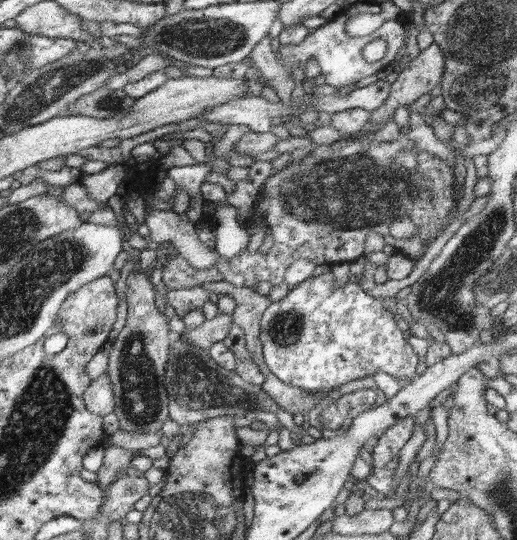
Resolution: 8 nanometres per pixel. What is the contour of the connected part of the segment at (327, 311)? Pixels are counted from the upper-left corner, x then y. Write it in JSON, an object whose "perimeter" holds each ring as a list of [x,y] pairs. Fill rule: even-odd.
{"perimeter":[[[332,271],[306,279],[293,287],[283,299],[271,302],[260,326],[263,361],[269,371],[278,380],[312,394],[334,390],[350,381],[373,377],[378,372],[387,373],[401,384],[410,383],[420,363],[420,357],[408,345],[404,331],[396,327],[394,314],[384,307],[384,302],[370,296],[356,282],[338,284]]]}

